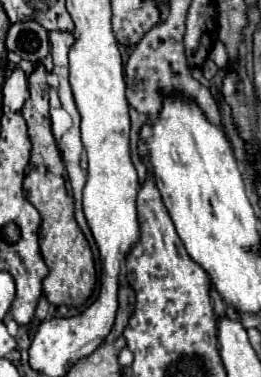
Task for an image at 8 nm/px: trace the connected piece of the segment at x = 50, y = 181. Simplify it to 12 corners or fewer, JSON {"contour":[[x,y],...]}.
{"contour":[[46,69],[28,77],[26,199],[40,211],[50,303],[82,305],[96,269],[50,129]]}

